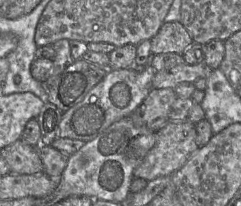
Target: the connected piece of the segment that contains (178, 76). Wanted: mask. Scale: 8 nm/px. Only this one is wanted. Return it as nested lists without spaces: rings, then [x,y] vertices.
[[[204,62],[199,64],[181,64],[170,69],[157,71],[153,80],[152,88],[171,88],[183,82],[194,83],[200,78],[207,79],[213,69]]]

